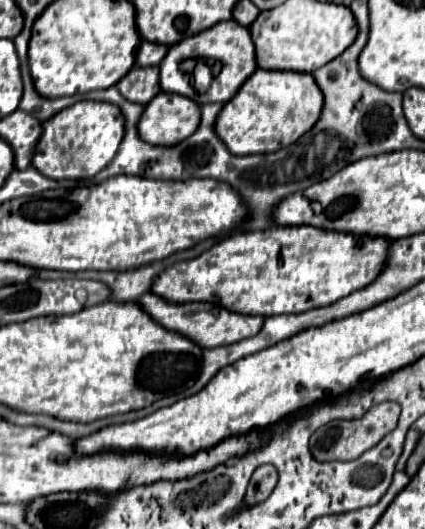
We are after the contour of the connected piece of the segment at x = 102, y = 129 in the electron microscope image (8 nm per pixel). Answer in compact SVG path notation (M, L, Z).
M80 100L44 122L44 134L36 144L32 168L52 180L92 178L116 156L124 138L124 116L118 106L108 102Z

